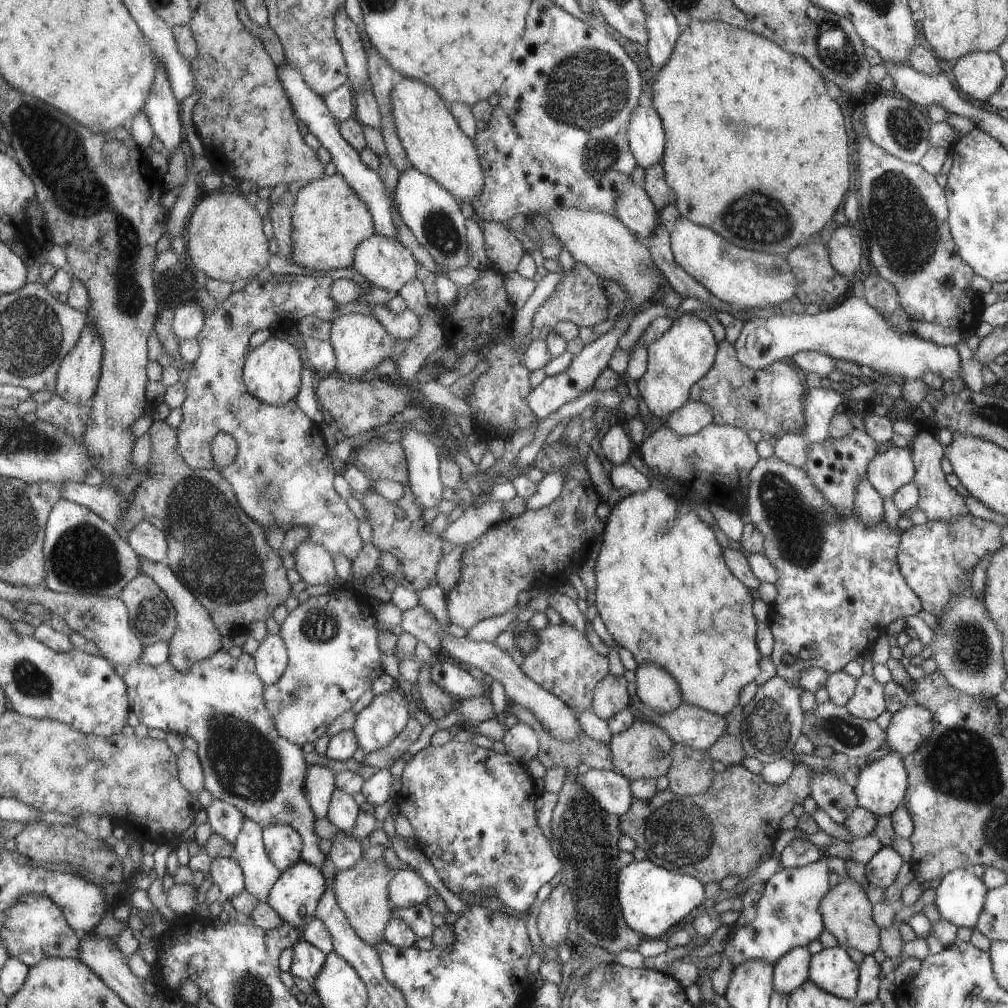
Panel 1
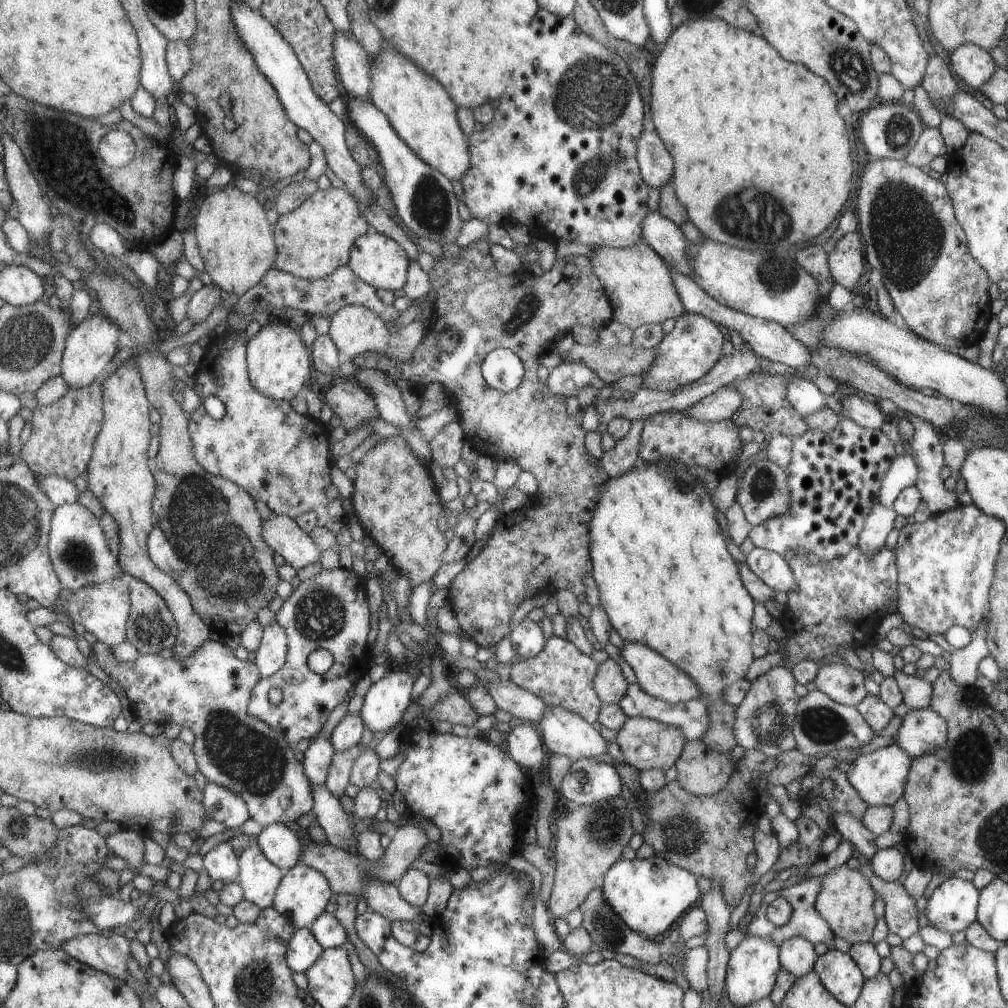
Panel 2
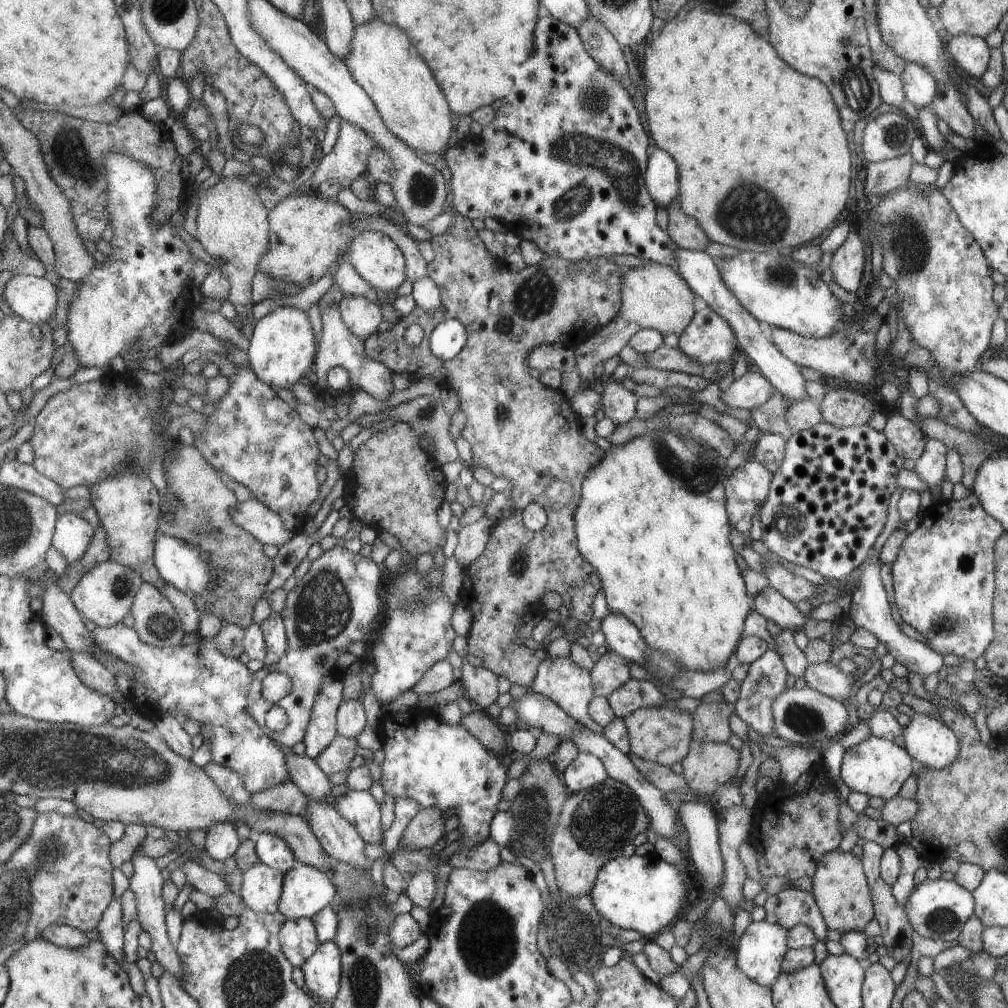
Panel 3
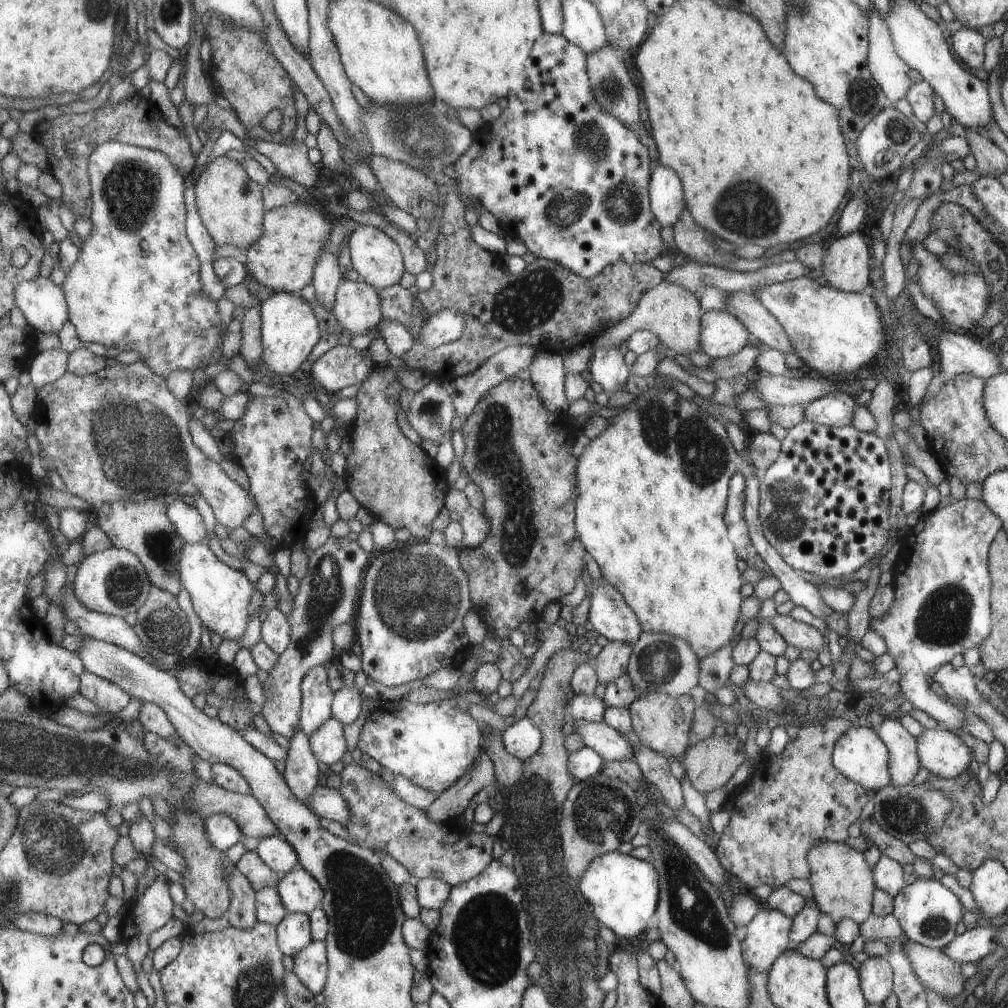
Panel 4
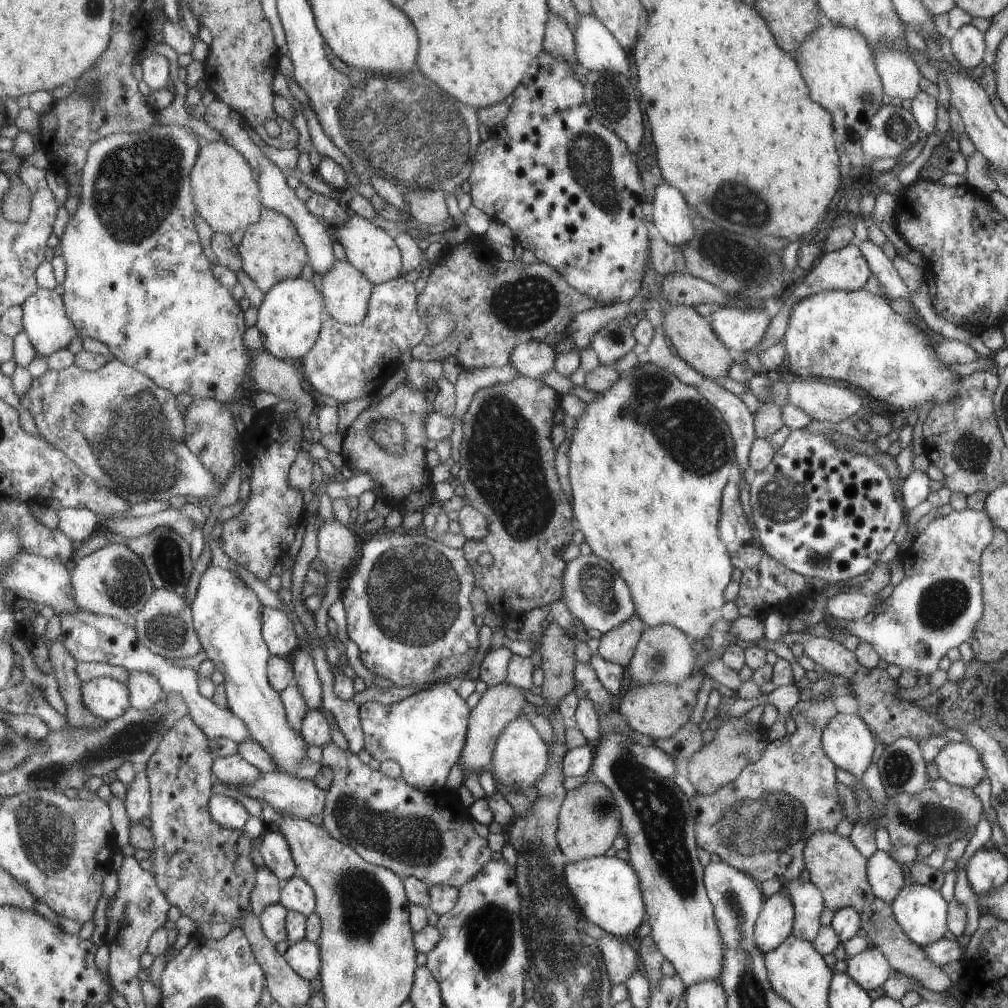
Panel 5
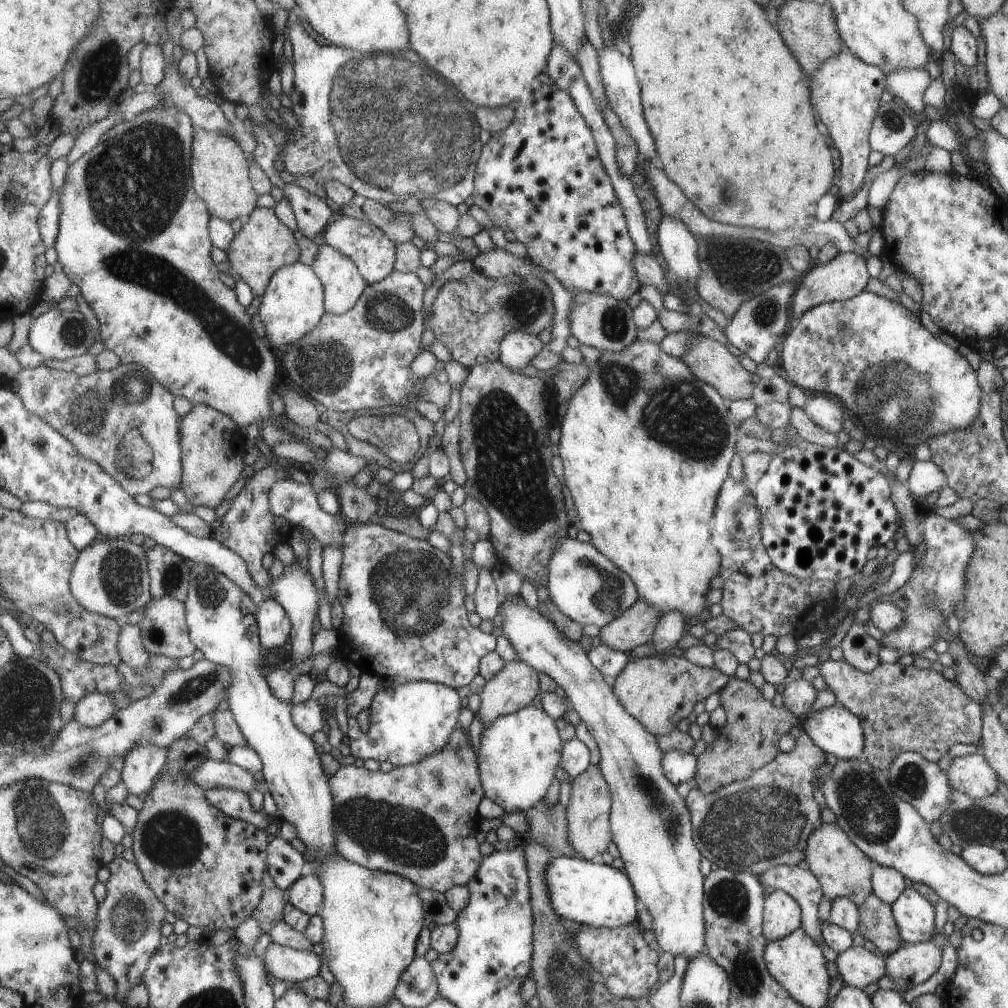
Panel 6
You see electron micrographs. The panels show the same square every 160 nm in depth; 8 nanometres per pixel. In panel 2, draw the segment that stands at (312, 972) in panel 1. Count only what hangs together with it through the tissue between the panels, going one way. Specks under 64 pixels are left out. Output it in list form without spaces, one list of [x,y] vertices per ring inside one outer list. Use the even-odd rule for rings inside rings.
[[[309,927],[296,930],[291,940],[287,963],[294,973],[306,974],[323,956],[325,948],[313,936]]]

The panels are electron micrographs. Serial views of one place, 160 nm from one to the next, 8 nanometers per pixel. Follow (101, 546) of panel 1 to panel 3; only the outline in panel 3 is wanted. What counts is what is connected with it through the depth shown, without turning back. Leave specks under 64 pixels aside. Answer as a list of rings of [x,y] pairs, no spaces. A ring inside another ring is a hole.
[[[63,513],[58,517],[58,523],[52,547],[63,554],[67,563],[75,564],[87,554],[96,528],[87,520],[74,513]]]

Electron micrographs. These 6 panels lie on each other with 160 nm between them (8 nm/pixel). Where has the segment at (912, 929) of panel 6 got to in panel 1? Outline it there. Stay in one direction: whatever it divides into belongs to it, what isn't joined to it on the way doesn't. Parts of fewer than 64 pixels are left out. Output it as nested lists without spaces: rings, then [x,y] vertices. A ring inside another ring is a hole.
[[[957,868],[951,870],[942,883],[936,887],[933,905],[936,907],[942,920],[951,922],[956,928],[965,927],[973,929],[978,923],[978,916],[982,913],[985,904],[986,892],[990,887],[985,887],[981,878],[974,876],[970,870]]]

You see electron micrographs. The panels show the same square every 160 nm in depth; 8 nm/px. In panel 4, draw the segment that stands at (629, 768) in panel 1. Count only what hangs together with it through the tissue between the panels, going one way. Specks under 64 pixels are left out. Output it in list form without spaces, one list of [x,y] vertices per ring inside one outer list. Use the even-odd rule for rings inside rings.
[[[653,692],[640,694],[633,703],[629,703],[628,714],[631,727],[633,732],[637,735],[637,738],[653,752],[662,754],[667,760],[673,760],[673,757],[676,756],[681,758],[681,756],[685,754],[687,746],[689,746],[688,734],[693,724],[694,708],[695,704],[689,693],[674,697],[667,693]]]

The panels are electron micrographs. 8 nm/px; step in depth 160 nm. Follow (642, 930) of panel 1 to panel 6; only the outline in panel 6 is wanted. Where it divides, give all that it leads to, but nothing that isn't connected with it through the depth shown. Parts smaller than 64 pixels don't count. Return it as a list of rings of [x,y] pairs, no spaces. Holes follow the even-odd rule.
[[[573,855],[555,857],[547,870],[547,884],[551,890],[551,909],[559,914],[560,919],[597,928],[619,928],[623,924],[635,923],[637,920],[635,911],[637,897],[630,880],[609,866],[601,866],[598,860],[585,861]]]

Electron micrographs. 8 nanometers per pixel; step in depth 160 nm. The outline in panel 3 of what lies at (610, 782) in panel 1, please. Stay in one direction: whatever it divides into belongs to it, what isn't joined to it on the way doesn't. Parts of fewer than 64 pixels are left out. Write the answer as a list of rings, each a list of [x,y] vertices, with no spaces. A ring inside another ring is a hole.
[[[581,752],[563,770],[560,777],[565,786],[565,794],[568,797],[579,792],[579,790],[602,785],[603,780],[608,775],[599,758],[589,754],[589,752]]]

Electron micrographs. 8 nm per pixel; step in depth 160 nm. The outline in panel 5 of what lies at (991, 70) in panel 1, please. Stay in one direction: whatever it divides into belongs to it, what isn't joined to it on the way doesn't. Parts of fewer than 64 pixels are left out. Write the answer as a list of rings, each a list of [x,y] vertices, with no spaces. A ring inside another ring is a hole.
[[[962,25],[949,33],[950,49],[958,66],[973,68],[981,62],[985,36],[972,25]]]

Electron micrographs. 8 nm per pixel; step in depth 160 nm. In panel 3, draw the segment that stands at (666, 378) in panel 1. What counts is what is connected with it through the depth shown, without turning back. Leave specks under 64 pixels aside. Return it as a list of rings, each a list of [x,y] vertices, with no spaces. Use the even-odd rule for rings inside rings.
[[[702,304],[685,331],[679,332],[677,348],[681,354],[685,354],[685,358],[691,358],[691,362],[697,362],[699,366],[709,366],[732,358],[731,354],[735,352],[735,338],[729,324],[725,326],[725,320],[721,316]]]

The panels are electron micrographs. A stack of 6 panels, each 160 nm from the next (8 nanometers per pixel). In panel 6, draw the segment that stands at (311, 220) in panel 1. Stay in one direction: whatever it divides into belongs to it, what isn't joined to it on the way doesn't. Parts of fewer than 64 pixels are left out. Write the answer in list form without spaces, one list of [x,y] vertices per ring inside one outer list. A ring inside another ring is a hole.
[[[256,207],[255,211],[249,218],[244,221],[243,228],[237,232],[235,240],[233,240],[229,250],[226,250],[229,264],[239,274],[240,278],[249,285],[254,296],[263,297],[267,288],[270,287],[271,278],[275,276],[275,272],[279,272],[281,268],[299,262],[299,254],[301,254],[301,246],[299,246],[298,237],[295,232],[291,232],[290,226],[279,220],[279,216],[275,214],[273,208]]]

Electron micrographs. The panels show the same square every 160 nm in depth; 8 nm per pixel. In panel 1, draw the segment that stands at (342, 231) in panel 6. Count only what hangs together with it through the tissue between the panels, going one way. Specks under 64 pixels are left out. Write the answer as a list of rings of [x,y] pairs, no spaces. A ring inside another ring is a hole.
[[[376,233],[362,244],[359,244],[356,249],[354,268],[366,278],[371,286],[399,293],[405,284],[417,278],[417,264],[415,256],[405,244],[402,244],[396,238]]]

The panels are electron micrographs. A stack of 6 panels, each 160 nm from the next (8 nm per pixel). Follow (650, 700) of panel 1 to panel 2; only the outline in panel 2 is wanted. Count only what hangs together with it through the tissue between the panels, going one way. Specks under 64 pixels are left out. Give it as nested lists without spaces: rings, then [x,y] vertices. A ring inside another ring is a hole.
[[[623,641],[623,648],[619,649],[620,657],[631,667],[635,673],[636,684],[650,696],[666,701],[670,704],[678,704],[679,702],[687,702],[699,696],[698,686],[694,684],[686,673],[681,669],[677,669],[665,657],[660,656],[651,648],[642,646],[634,641]]]

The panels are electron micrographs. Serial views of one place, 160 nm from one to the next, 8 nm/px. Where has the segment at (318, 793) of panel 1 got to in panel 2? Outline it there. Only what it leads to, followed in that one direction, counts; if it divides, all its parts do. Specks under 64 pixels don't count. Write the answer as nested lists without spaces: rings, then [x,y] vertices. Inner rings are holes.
[[[318,736],[311,740],[304,752],[304,770],[311,785],[323,785],[328,780],[329,768],[336,754],[332,736]]]

